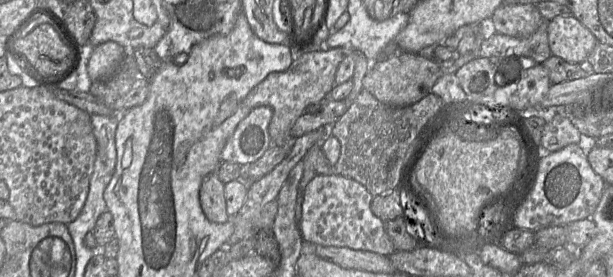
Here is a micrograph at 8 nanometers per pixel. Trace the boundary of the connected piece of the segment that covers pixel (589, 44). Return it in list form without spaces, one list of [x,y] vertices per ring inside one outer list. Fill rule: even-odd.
[[[556,16],[547,24],[548,41],[552,55],[582,64],[594,50],[597,38],[576,17]]]

